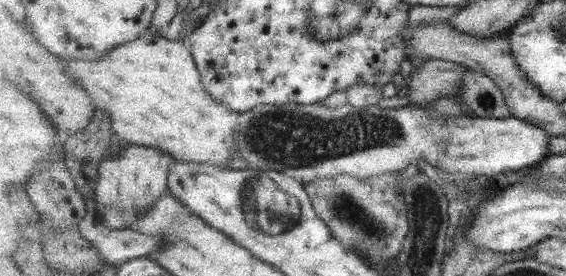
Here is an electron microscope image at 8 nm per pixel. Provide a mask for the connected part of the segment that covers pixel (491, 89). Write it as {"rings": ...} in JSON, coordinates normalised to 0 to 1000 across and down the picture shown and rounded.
{"rings":[[[830,254],[822,264],[818,297],[822,315],[809,359],[834,417],[878,431],[903,424],[903,384],[896,377],[892,341],[866,275]]]}

